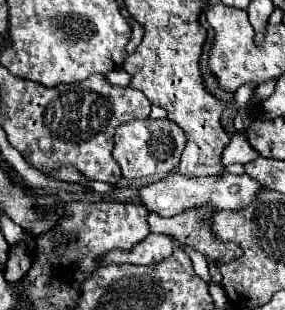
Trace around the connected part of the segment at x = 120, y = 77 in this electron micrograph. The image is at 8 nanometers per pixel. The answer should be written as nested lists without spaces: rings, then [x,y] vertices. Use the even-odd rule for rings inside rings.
[[[114,70],[114,72],[106,74],[106,82],[112,86],[126,86],[128,80],[130,80],[130,76],[126,76],[126,72],[122,72],[122,70]]]

